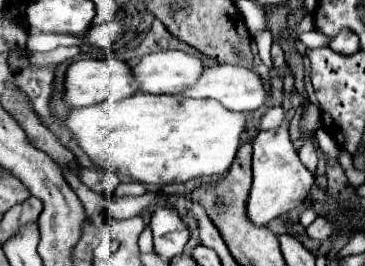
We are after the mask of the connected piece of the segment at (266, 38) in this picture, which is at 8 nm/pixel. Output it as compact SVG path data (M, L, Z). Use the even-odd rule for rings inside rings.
M263 30L263 34L259 32L259 34L255 34L255 38L253 38L255 42L257 42L257 48L259 48L259 56L261 56L261 60L269 66L269 68L273 68L273 64L271 64L271 54L269 54L269 50L271 50L271 32L269 30Z

